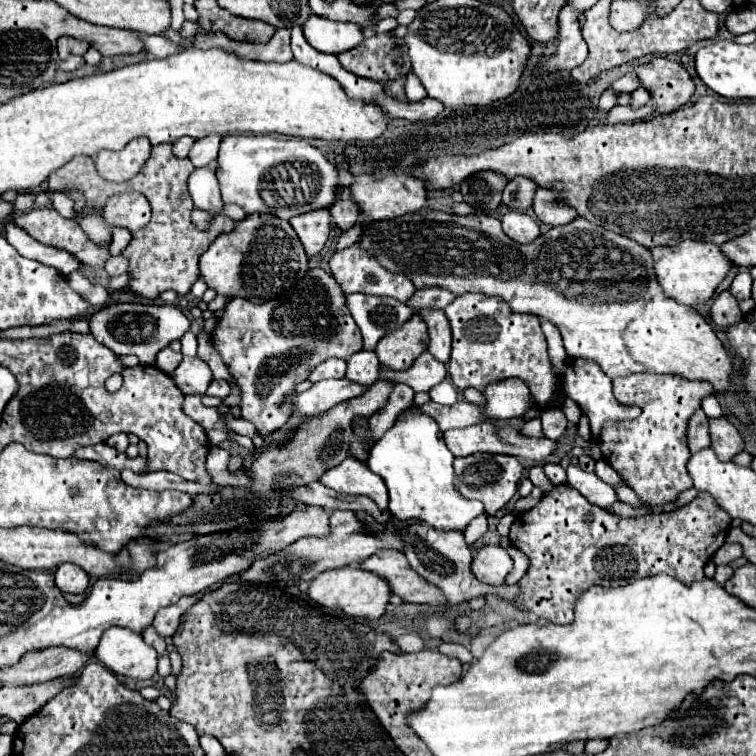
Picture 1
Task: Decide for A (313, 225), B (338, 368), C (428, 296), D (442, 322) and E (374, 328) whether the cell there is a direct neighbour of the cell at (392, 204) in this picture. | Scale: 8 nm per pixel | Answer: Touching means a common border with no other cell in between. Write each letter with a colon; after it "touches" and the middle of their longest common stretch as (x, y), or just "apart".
A: apart
B: apart
C: apart
D: apart
E: apart

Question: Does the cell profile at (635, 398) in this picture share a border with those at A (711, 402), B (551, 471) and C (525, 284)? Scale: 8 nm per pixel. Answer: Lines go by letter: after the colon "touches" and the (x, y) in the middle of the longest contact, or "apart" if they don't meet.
A: touches (703, 398)
B: apart
C: touches (670, 374)

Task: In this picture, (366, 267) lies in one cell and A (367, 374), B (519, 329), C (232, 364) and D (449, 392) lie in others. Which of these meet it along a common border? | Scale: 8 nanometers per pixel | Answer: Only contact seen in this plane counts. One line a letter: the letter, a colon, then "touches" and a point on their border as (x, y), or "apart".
A: apart
B: apart
C: touches (337, 282)
D: apart

